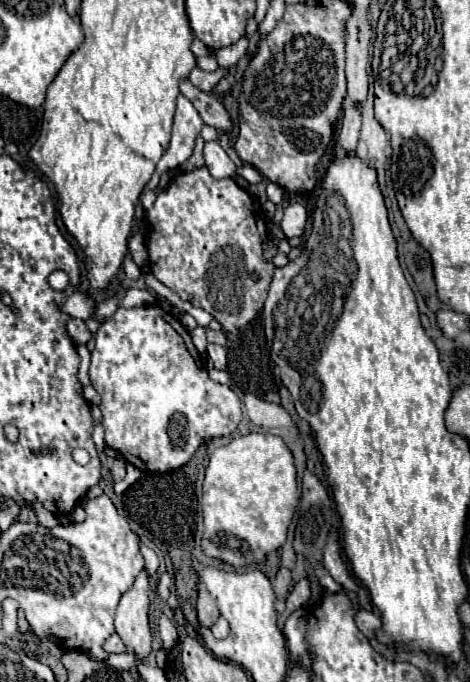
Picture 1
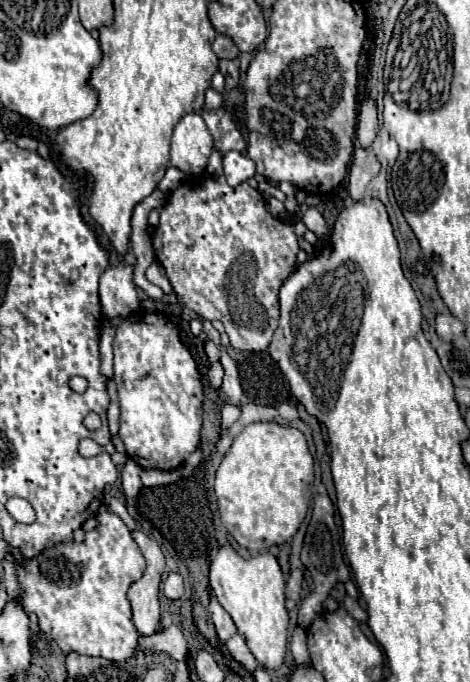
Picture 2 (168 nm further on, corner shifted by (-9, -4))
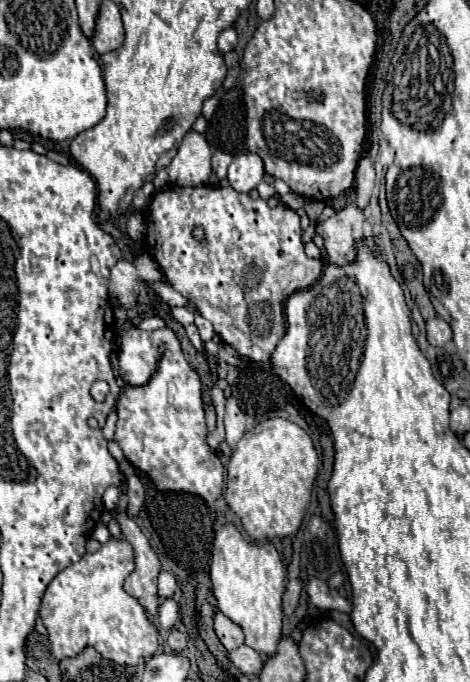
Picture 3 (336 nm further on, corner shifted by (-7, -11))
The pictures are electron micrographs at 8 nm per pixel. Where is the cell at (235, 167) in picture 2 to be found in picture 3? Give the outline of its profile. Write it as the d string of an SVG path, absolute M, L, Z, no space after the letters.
M240 154L228 166L228 182L236 192L250 192L264 178L264 166L256 154Z

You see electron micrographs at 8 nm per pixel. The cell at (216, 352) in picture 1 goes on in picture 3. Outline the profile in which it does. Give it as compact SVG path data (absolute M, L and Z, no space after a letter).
M228 396L226 398L224 426L226 426L226 442L234 450L234 446L240 442L242 434L246 432L246 414L240 410L238 400L234 396Z

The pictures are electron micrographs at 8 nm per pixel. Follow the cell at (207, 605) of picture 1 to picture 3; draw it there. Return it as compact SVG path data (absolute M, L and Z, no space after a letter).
M216 612L216 616L214 616L214 630L228 652L244 644L242 628L238 624L234 624L230 618L226 618L222 612Z

